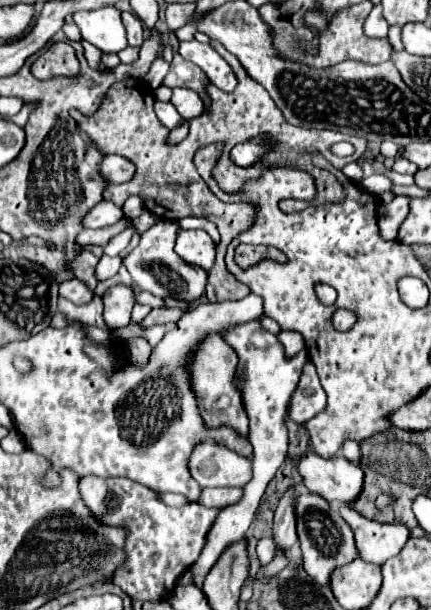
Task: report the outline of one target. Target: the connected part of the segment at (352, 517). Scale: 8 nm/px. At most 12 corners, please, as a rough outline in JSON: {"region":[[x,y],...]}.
{"region":[[345,504],[351,526],[365,562],[381,566],[409,538],[403,524],[363,518]]}

